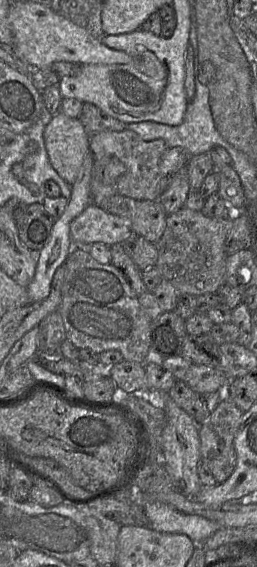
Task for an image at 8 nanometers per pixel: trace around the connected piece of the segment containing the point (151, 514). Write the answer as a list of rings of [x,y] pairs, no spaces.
[[[144,502],[143,509],[149,521],[149,527],[155,531],[171,534],[184,534],[193,543],[201,545],[221,526],[199,515],[184,514],[161,502]]]

